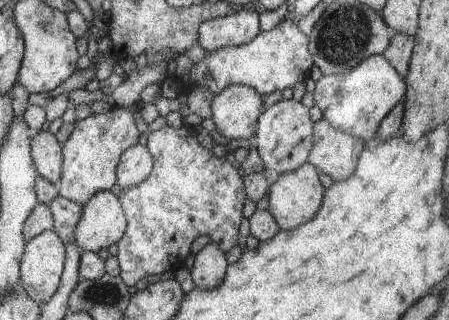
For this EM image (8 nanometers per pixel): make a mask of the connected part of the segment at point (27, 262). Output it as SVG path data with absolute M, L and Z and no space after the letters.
M47 230L27 241L19 266L20 285L35 303L51 302L60 287L65 265L65 245L62 237Z

